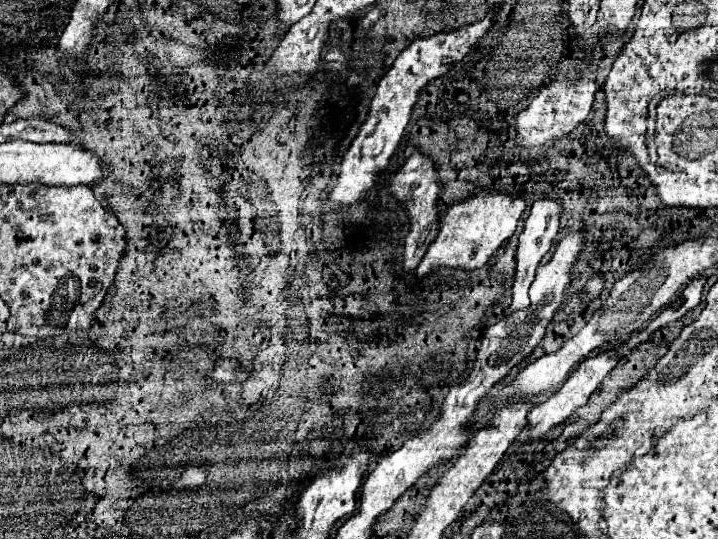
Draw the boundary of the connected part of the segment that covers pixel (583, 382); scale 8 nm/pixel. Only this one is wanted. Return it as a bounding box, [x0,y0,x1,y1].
[523,349,619,439]

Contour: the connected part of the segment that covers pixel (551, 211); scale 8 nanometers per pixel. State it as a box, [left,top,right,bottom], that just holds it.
[509,197,563,313]

